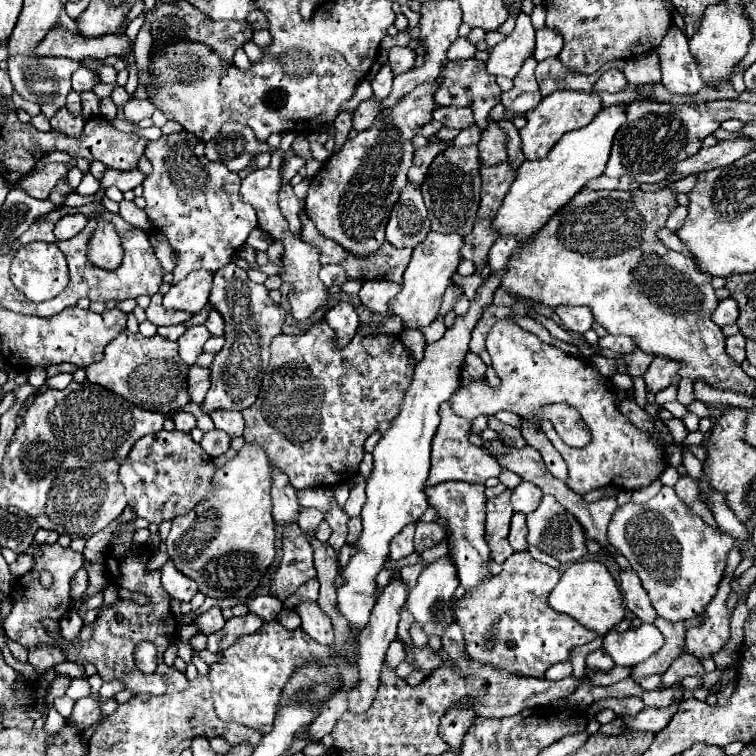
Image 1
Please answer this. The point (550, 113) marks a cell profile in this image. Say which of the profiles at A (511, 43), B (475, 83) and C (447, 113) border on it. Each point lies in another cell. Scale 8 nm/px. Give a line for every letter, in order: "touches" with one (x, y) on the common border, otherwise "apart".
A: apart
B: apart
C: apart

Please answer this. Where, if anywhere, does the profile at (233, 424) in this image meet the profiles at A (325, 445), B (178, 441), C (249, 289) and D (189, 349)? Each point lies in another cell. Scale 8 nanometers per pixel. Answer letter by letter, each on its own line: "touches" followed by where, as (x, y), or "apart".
A: touches (244, 422)
B: apart
C: touches (224, 408)
D: apart

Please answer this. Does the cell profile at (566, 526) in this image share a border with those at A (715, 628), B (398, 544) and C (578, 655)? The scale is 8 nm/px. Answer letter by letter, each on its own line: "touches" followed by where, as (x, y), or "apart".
A: apart
B: apart
C: apart

